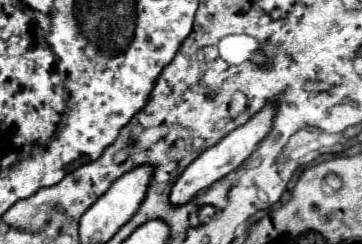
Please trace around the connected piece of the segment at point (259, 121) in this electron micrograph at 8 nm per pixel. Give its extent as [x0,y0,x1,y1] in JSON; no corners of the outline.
[169,105,273,207]

